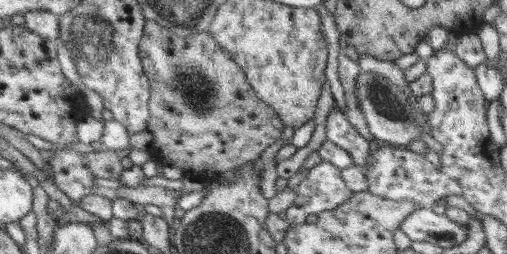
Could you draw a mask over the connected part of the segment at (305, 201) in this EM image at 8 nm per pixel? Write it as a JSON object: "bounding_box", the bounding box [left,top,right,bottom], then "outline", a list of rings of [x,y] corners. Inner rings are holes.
{"bounding_box":[286,160,352,226],"outline":[[[328,160],[308,170],[306,178],[294,189],[296,199],[286,210],[286,222],[289,226],[305,224],[308,215],[318,215],[337,208],[352,196],[344,185],[341,169]]]}

